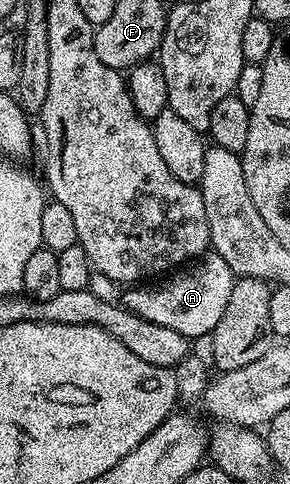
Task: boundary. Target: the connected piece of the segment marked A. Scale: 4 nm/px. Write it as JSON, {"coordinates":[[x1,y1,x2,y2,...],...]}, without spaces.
{"coordinates":[[206,254,184,270,166,275,160,282,126,287,123,304,129,311,139,314,139,318,147,318,147,322,155,322,155,326,167,326,167,330,171,330,174,337,208,336,219,318,223,318,223,309,227,306,227,298,231,298,234,279,231,266,227,266,223,258]]}

